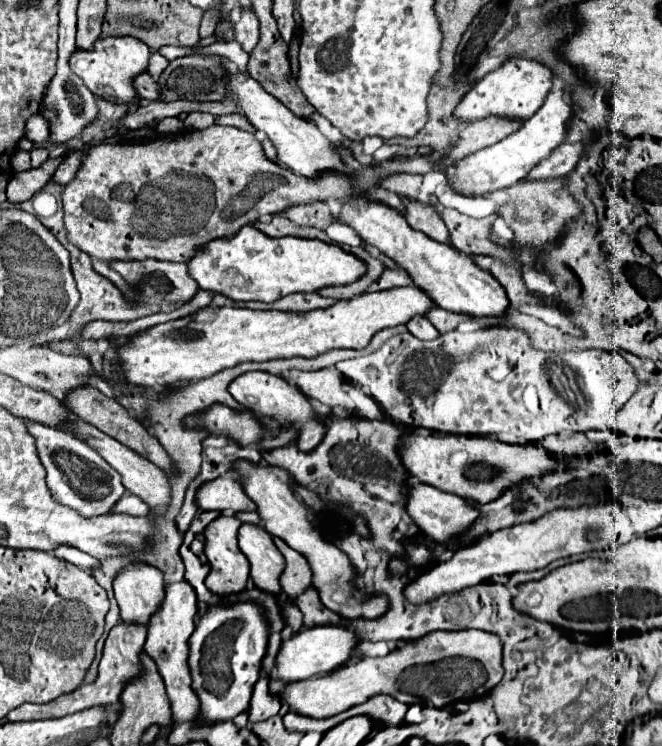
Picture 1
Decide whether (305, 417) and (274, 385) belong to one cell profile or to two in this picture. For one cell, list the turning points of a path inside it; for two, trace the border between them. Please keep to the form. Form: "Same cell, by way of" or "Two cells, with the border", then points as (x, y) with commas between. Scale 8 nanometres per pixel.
Same cell, by way of (286, 405)

